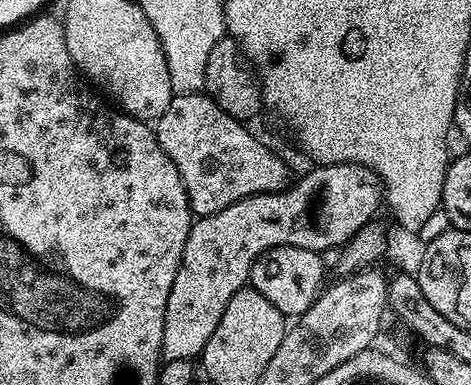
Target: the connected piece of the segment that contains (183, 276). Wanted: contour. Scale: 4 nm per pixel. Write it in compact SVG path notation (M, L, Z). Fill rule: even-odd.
M322 164L312 166L312 169L295 184L296 181L291 186L283 188L281 192L259 192L257 196L247 196L230 206L226 206L226 210L218 210L218 214L201 216L193 223L192 229L190 229L186 238L186 246L182 250L182 262L178 266L178 274L174 274L174 286L170 286L170 298L166 302L166 318L164 319L164 329L162 330L162 356L164 360L182 358L183 360L195 361L203 353L206 342L210 342L210 334L214 334L214 330L218 327L218 322L222 319L222 314L226 311L226 305L230 303L230 298L234 298L234 294L238 294L238 290L249 283L254 262L264 255L269 248L298 246L302 250L310 250L321 254L327 253L327 248L337 247L336 249L339 249L347 244L353 236L356 236L361 230L373 223L372 215L379 208L382 208L382 201L384 200L384 186L380 183L378 174L364 164Z

